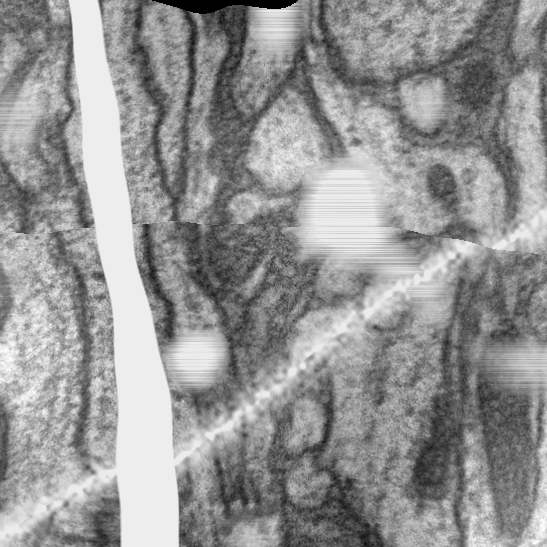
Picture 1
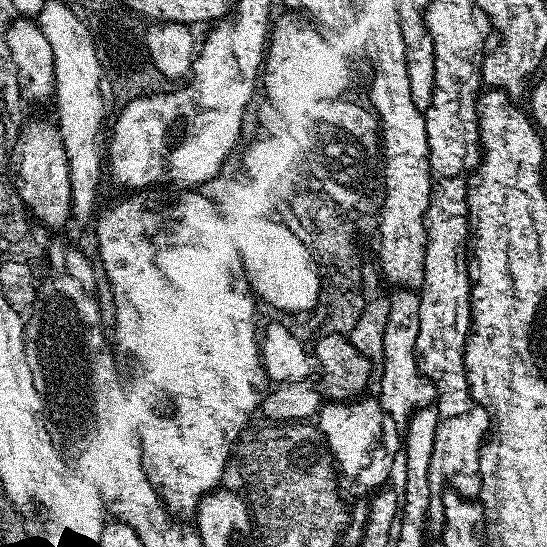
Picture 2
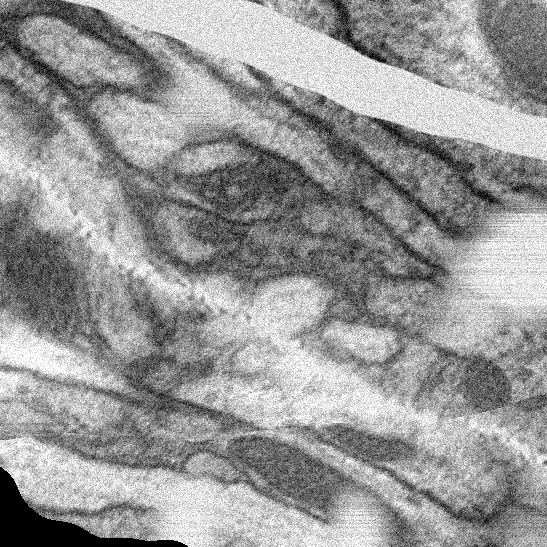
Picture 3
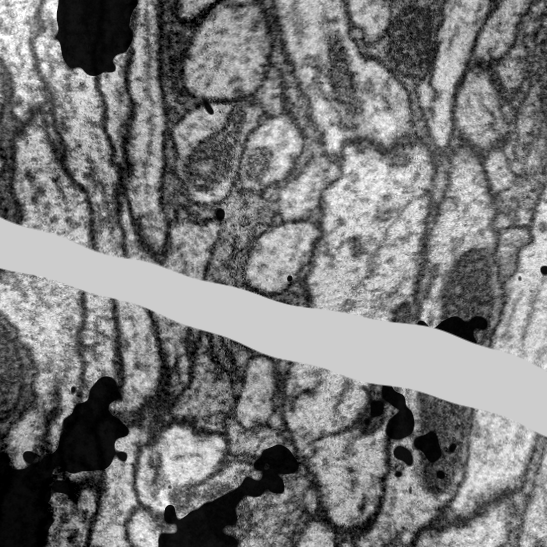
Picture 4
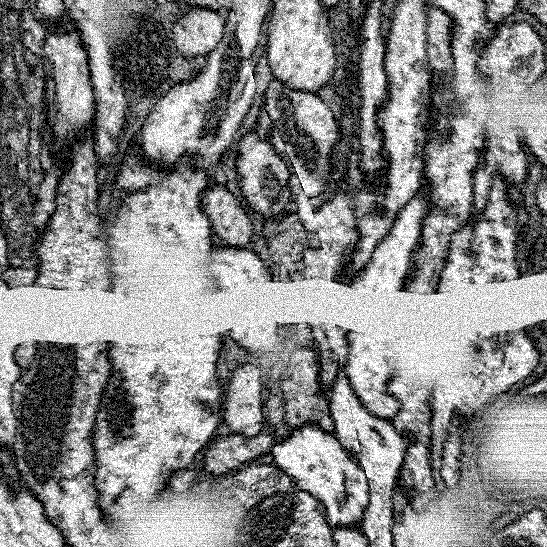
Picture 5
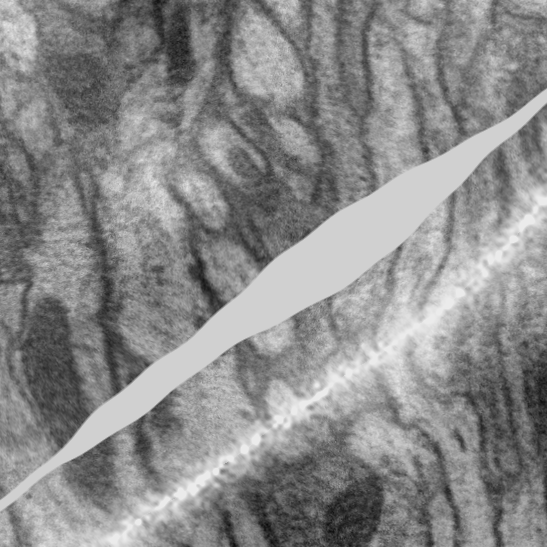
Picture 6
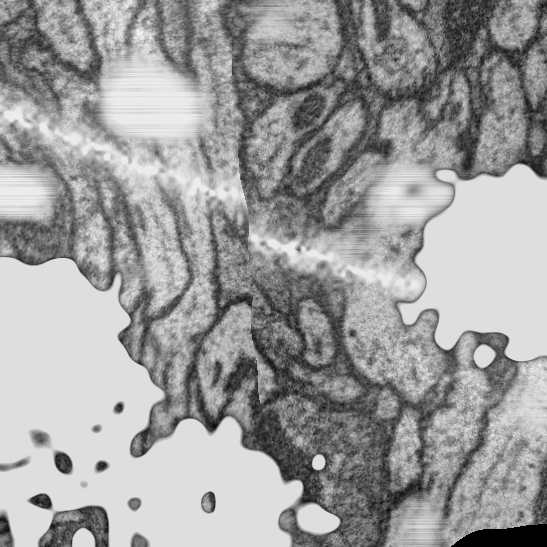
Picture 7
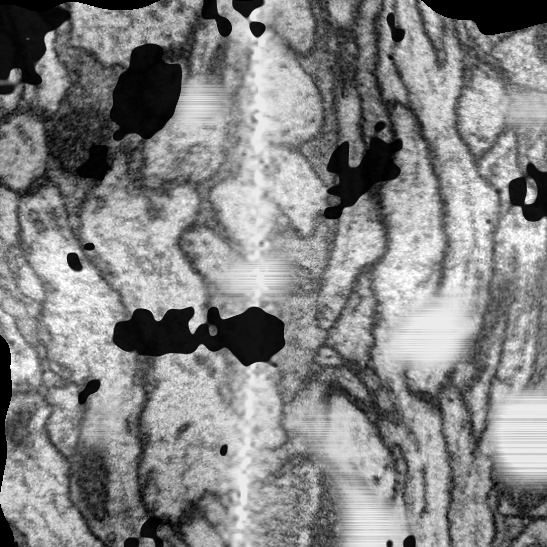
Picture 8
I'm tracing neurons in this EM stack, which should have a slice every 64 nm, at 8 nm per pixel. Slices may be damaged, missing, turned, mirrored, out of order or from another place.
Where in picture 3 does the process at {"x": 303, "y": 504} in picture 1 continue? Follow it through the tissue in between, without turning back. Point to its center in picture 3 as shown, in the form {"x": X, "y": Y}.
{"x": 410, "y": 369}

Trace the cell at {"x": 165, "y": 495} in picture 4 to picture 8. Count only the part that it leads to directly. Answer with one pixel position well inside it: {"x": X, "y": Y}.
{"x": 355, "y": 446}

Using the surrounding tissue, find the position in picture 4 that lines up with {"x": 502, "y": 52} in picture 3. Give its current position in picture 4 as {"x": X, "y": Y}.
{"x": 7, "y": 346}

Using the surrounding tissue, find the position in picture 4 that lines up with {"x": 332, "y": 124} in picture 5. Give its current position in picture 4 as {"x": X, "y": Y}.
{"x": 187, "y": 125}

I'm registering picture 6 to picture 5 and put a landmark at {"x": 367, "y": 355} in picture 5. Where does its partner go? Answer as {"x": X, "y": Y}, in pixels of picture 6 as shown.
{"x": 424, "y": 359}

